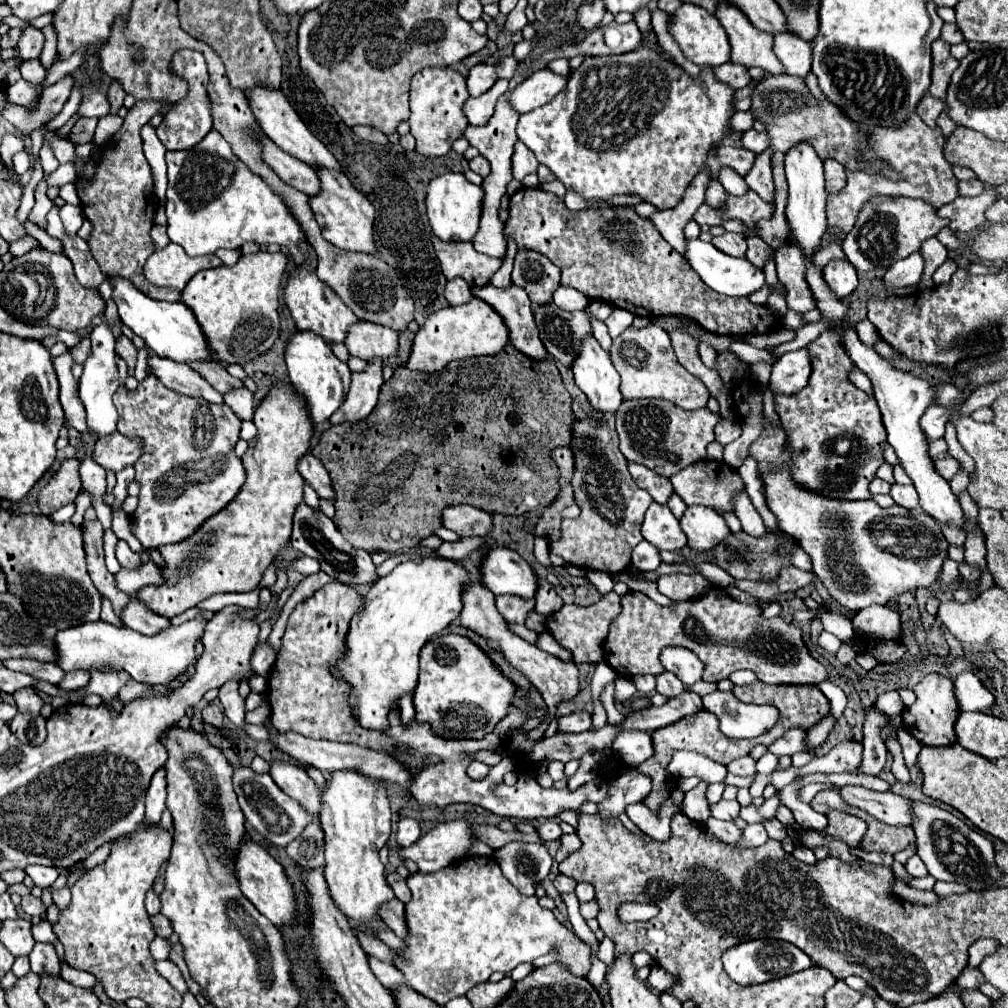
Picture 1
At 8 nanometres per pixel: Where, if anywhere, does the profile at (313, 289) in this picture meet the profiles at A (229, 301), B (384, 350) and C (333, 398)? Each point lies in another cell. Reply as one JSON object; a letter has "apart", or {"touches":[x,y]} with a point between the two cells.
{"A":{"touches":[283,279]},"B":{"touches":[347,330]},"C":{"touches":[315,333]}}

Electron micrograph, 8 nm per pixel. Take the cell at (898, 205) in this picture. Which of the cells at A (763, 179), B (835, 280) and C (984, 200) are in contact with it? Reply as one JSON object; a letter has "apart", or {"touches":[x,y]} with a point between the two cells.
{"A":"apart","B":{"touches":[851,263]},"C":{"touches":[942,217]}}

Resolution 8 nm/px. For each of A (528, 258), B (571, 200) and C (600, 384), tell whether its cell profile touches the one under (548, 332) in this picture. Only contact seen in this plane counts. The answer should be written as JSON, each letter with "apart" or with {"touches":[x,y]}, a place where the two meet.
{"A":{"touches":[542,303]},"B":"apart","C":{"touches":[579,347]}}

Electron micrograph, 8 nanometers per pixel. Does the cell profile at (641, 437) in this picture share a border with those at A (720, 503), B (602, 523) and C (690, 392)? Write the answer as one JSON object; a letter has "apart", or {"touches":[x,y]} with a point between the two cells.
{"A":{"touches":[687,465]},"B":{"touches":[619,448]},"C":{"touches":[666,400]}}

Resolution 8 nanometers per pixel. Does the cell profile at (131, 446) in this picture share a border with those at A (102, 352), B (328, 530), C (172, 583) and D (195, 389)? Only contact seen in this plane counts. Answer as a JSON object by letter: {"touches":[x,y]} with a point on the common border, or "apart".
{"A":{"touches":[107,435]},"B":"apart","C":"apart","D":"apart"}

